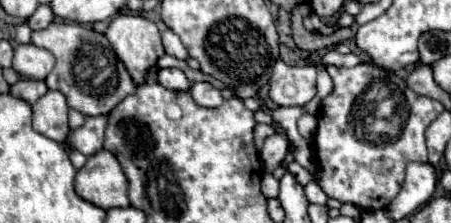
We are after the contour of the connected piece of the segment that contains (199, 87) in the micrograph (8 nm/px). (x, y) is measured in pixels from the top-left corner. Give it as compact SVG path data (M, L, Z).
M193 83L191 85L191 97L201 107L217 107L223 103L221 91L209 83Z

